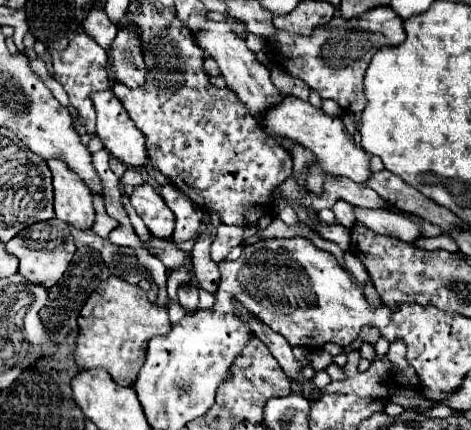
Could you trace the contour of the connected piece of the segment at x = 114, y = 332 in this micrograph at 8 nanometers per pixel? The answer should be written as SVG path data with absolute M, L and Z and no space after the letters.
M112 276L104 286L88 298L80 312L80 334L74 358L80 368L104 368L116 384L132 386L144 364L148 340L170 332L168 310L152 304L140 286L116 276Z

